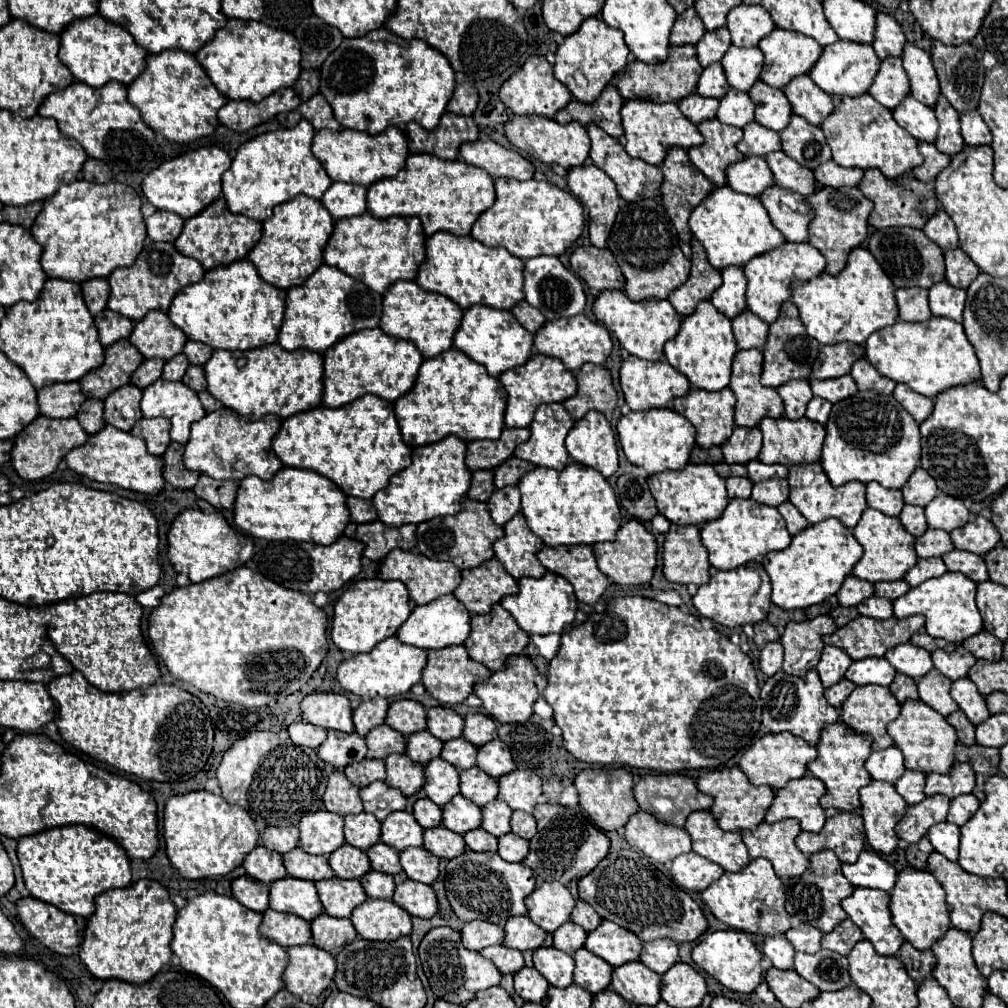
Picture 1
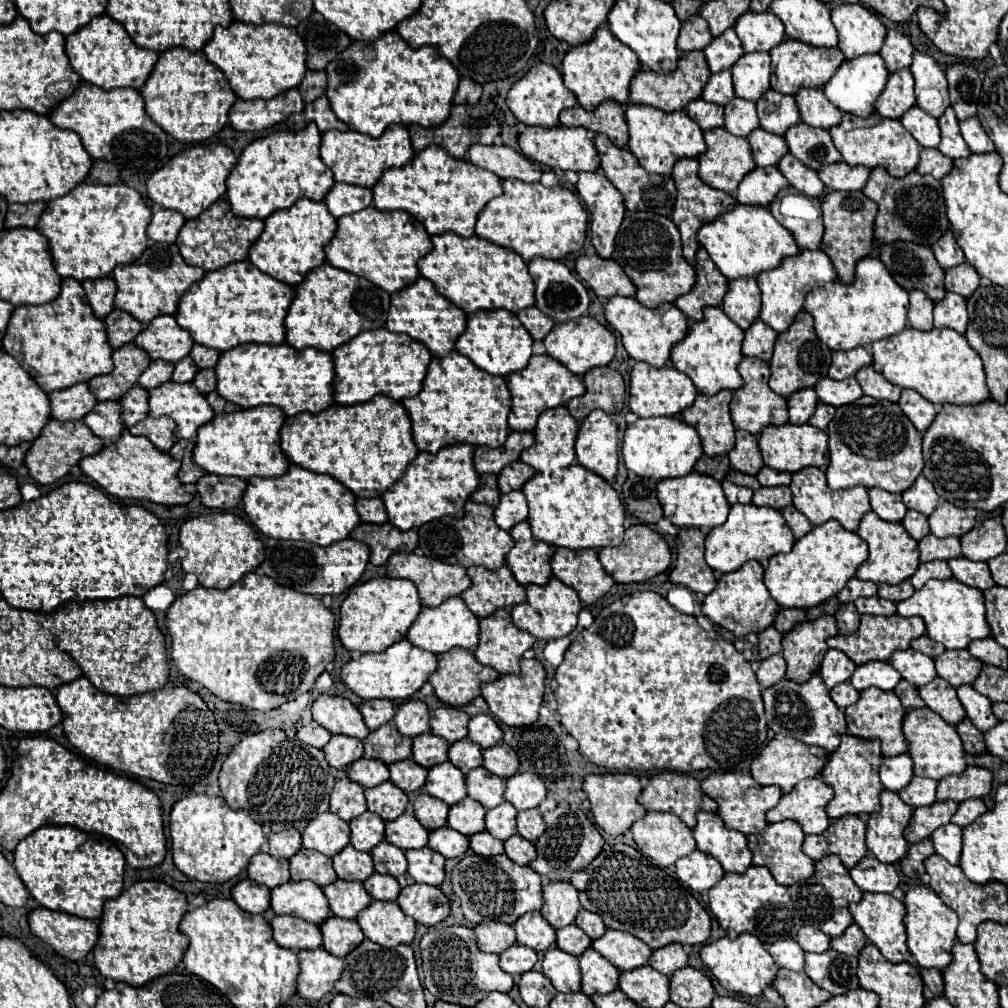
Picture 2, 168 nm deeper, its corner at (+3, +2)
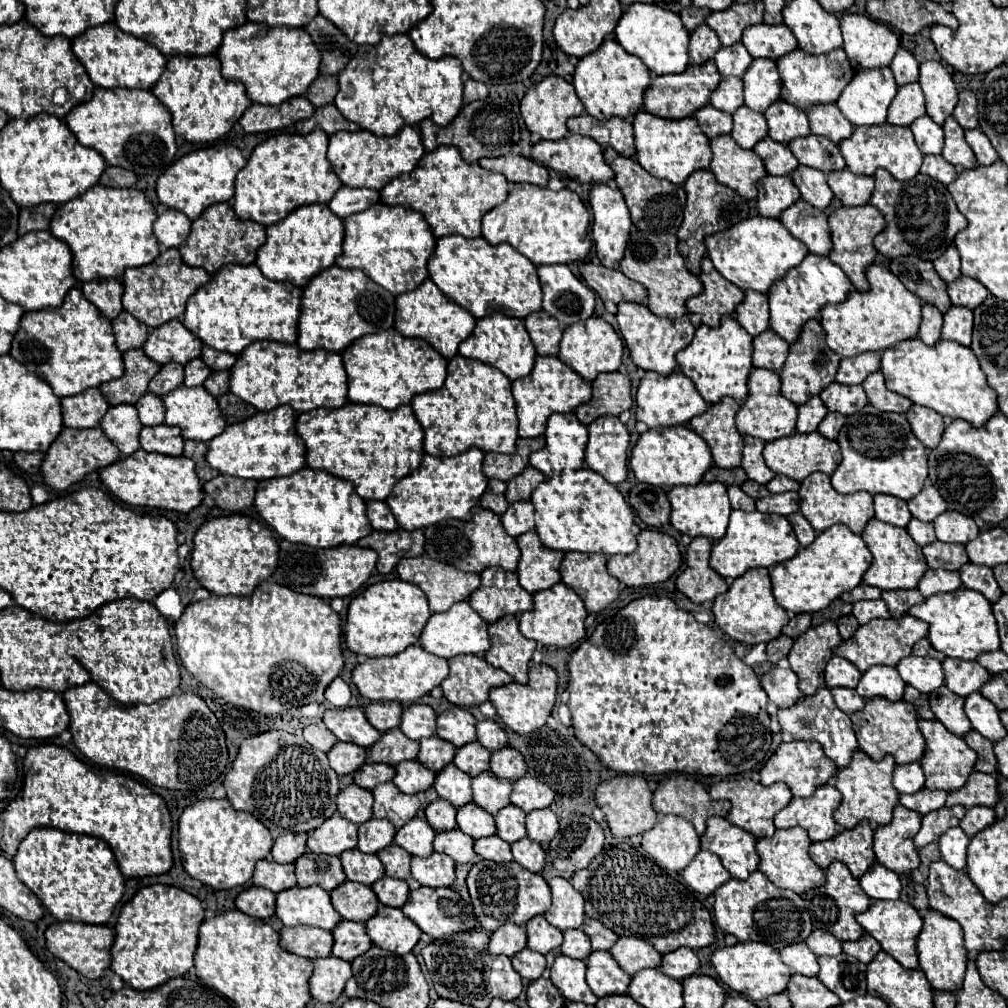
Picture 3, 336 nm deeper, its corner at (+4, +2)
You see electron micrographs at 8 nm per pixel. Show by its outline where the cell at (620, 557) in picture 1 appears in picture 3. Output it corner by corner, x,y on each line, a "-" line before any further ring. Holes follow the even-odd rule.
645,529
637,535
637,549
629,555
613,555
609,557
607,571
617,577
627,587
641,587
641,585
653,585
669,579
681,565
681,553
677,549
677,541
665,533
659,533
655,529

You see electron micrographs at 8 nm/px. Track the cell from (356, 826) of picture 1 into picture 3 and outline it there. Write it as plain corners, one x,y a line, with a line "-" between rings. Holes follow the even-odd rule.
369,819
359,825
359,851
377,853
393,843
395,827
385,819

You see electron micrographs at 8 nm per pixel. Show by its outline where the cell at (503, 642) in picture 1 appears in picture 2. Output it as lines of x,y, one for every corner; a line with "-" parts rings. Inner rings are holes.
498,609
494,611
490,617
484,617
480,619
480,645
478,649
474,651
476,659
482,663
482,665
488,665
488,667
494,667
498,673
514,673
518,675
520,673
520,659
522,655
534,645
534,637
528,635
526,631
520,631
514,623
512,623
512,617
510,617
510,611
506,609

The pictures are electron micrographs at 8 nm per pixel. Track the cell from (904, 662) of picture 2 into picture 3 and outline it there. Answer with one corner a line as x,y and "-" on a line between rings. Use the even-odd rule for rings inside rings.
909,655
897,665
901,679
921,693
931,693
943,685
943,669
937,659

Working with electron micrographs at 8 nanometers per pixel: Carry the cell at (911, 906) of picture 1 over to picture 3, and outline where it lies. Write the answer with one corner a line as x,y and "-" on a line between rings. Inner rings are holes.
929,909
923,915
923,929
917,937
917,957
919,957
919,967
927,975
933,989
957,991
963,983
965,967
967,967
967,951
963,947
961,925
957,921

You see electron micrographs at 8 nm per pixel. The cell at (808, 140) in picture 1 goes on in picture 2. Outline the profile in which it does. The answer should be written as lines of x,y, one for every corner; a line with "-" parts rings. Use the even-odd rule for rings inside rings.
798,123
790,127
784,135
790,153
800,159
810,169
820,169
830,163
842,161
842,155
832,143
832,137
826,129
816,129
806,123

